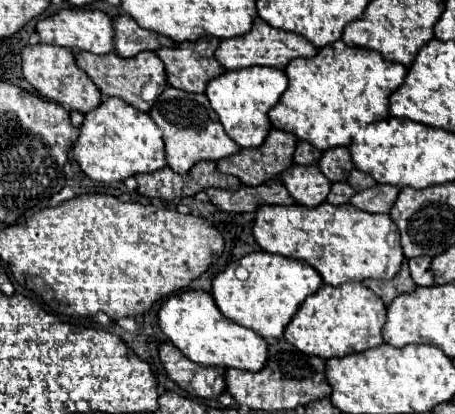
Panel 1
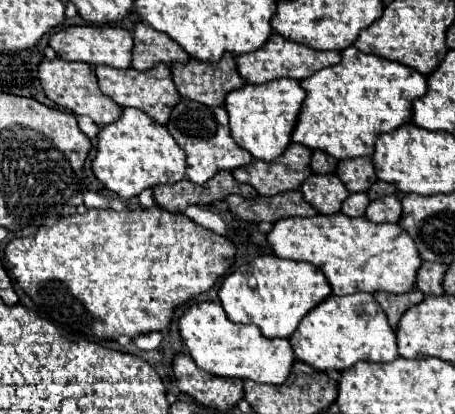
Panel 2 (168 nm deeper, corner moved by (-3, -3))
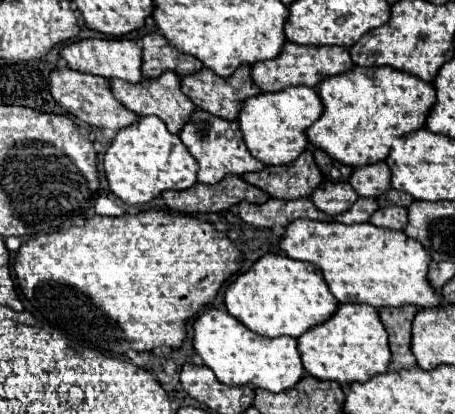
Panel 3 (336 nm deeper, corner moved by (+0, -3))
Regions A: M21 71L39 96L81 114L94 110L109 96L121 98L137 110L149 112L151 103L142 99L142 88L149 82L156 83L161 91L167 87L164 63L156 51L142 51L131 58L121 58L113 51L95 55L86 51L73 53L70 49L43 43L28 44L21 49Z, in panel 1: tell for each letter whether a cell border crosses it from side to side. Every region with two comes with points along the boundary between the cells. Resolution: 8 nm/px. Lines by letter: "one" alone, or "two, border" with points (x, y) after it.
A: two, border (74, 53), (75, 63), (88, 76), (103, 98)

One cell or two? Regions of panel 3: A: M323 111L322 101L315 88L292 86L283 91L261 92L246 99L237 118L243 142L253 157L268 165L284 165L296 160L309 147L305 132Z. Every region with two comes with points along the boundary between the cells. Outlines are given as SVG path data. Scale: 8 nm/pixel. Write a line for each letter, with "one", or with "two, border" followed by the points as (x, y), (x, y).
A: one

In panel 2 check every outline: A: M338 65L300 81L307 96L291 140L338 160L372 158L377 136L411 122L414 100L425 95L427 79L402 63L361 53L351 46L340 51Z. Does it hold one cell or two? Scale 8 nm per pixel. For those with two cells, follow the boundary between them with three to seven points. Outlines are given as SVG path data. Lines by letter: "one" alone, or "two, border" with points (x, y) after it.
A: one

